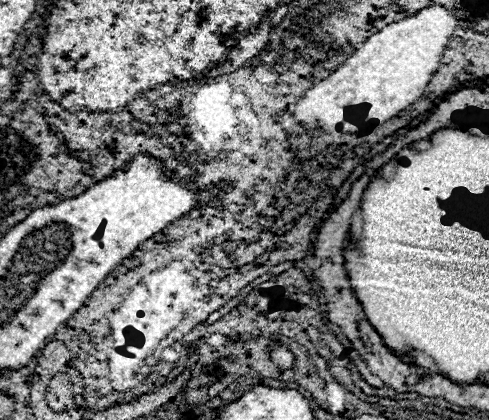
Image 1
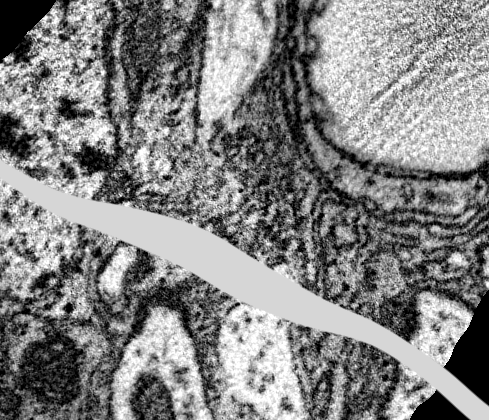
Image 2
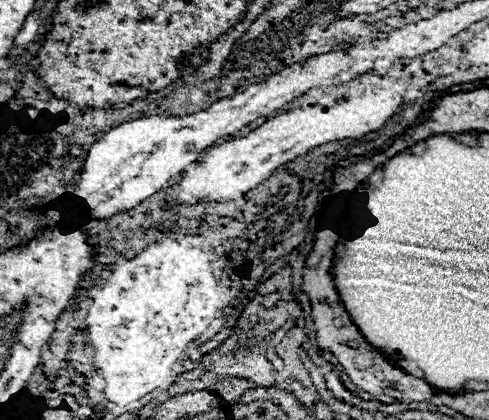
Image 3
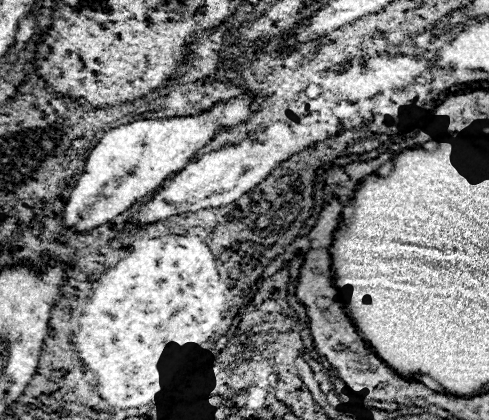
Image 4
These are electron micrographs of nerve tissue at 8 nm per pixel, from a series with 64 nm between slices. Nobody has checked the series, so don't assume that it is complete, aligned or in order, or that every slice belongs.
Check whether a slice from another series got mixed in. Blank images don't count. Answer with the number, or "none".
none

